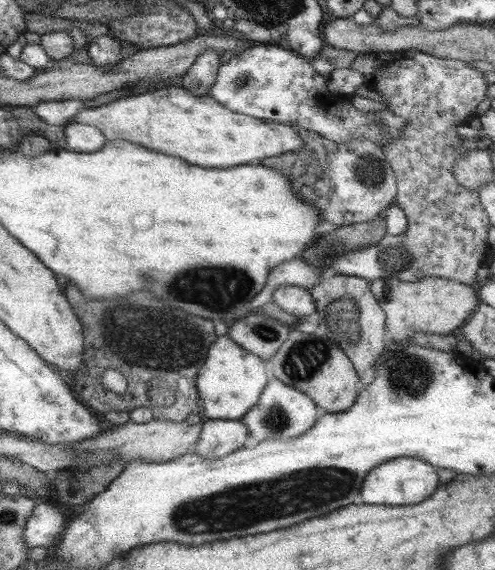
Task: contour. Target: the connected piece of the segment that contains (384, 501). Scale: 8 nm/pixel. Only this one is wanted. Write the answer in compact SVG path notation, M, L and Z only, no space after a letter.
M396 457L371 469L361 484L361 498L364 504L385 506L414 505L424 501L438 488L437 468L424 460L411 457Z

